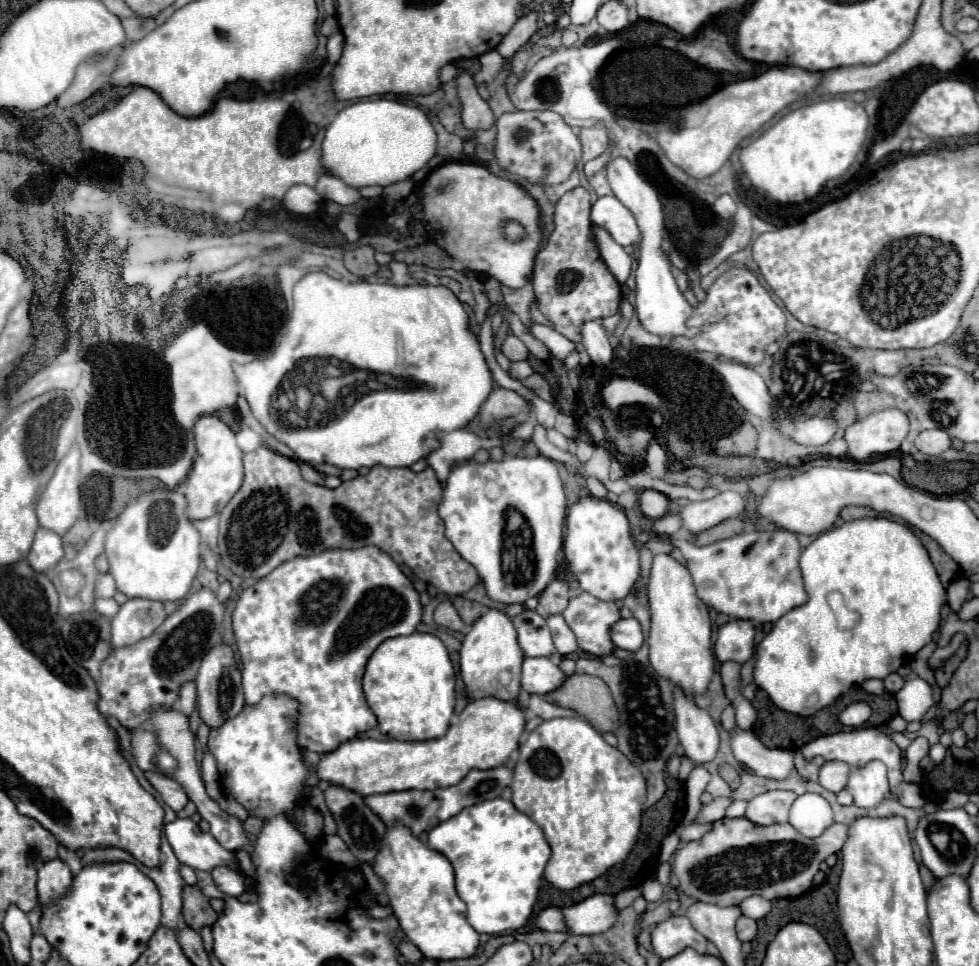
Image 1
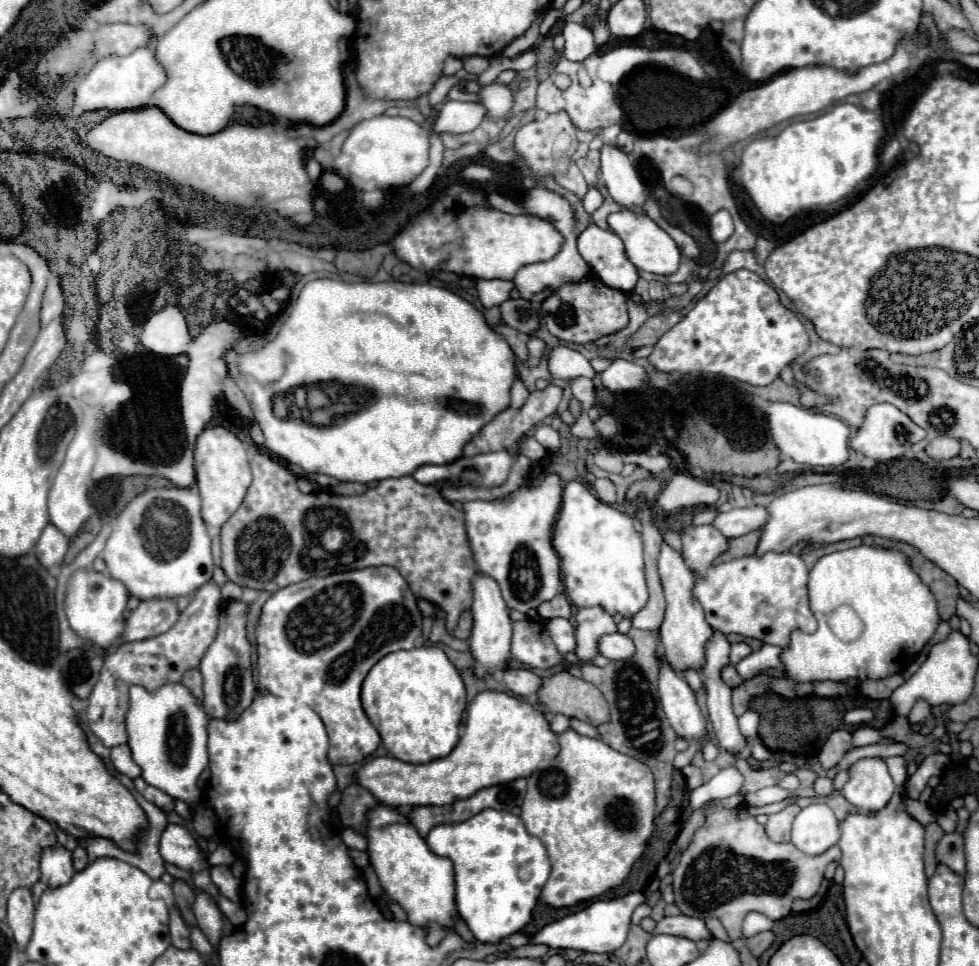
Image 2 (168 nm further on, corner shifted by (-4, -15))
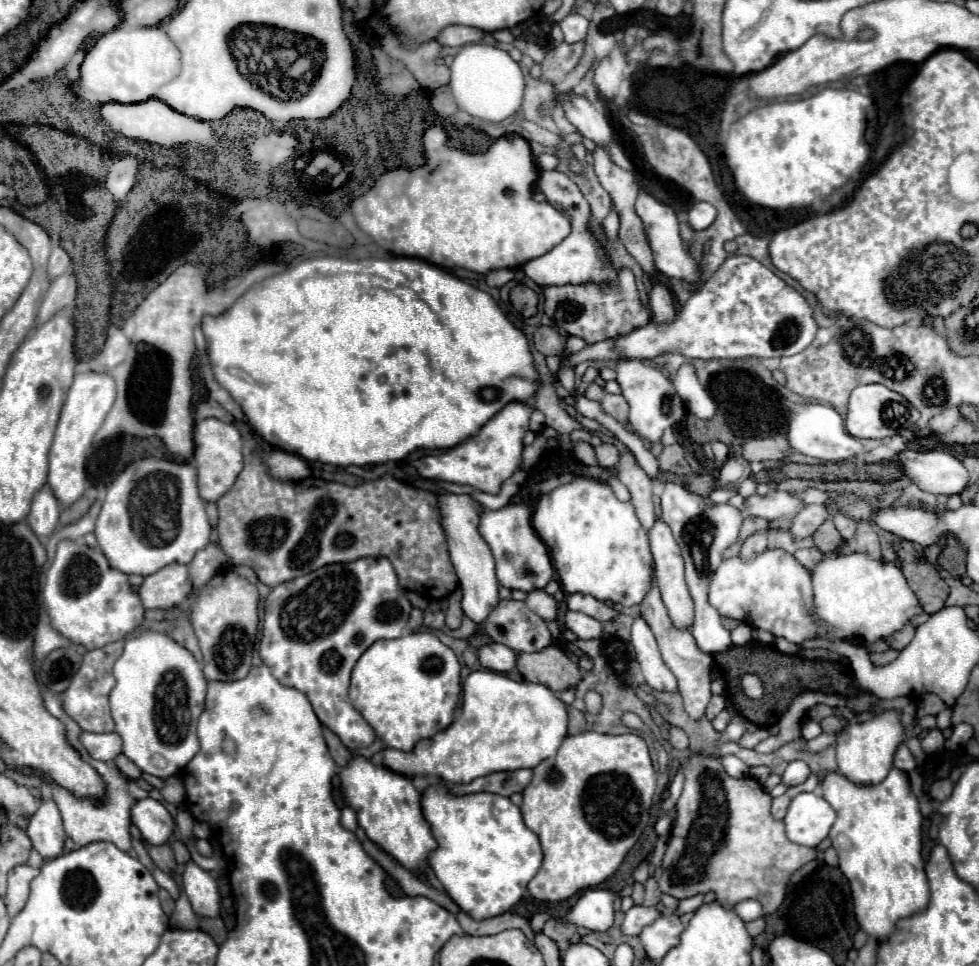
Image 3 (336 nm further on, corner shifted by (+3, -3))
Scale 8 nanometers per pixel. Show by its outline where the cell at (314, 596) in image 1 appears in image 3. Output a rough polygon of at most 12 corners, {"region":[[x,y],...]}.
{"region":[[384,557],[276,585],[260,659],[350,751],[350,673],[412,605]]}

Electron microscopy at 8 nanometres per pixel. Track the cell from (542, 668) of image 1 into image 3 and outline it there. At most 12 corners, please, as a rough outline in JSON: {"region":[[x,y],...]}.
{"region":[[500,643],[480,647],[482,667],[496,673],[516,669],[516,653]]}

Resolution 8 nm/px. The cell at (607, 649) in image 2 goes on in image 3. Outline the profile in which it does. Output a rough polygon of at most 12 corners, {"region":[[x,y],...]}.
{"region":[[566,613],[566,627],[578,639],[598,639],[602,623],[584,613]]}

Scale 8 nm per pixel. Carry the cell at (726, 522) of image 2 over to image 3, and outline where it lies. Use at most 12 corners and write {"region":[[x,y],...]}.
{"region":[[788,491],[746,497],[740,511],[774,521],[804,503]]}

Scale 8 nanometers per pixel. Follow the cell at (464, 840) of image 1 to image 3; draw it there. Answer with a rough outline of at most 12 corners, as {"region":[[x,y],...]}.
{"region":[[432,785],[430,869],[474,921],[510,911],[542,865],[502,795]]}

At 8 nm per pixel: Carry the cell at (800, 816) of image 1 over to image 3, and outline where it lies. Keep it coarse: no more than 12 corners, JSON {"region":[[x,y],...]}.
{"region":[[816,793],[792,799],[784,817],[792,843],[818,847],[836,819]]}

